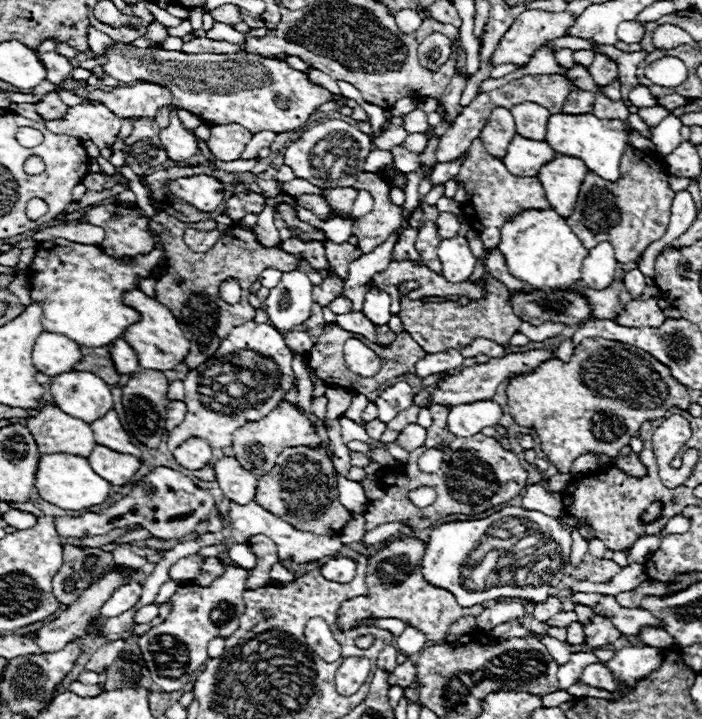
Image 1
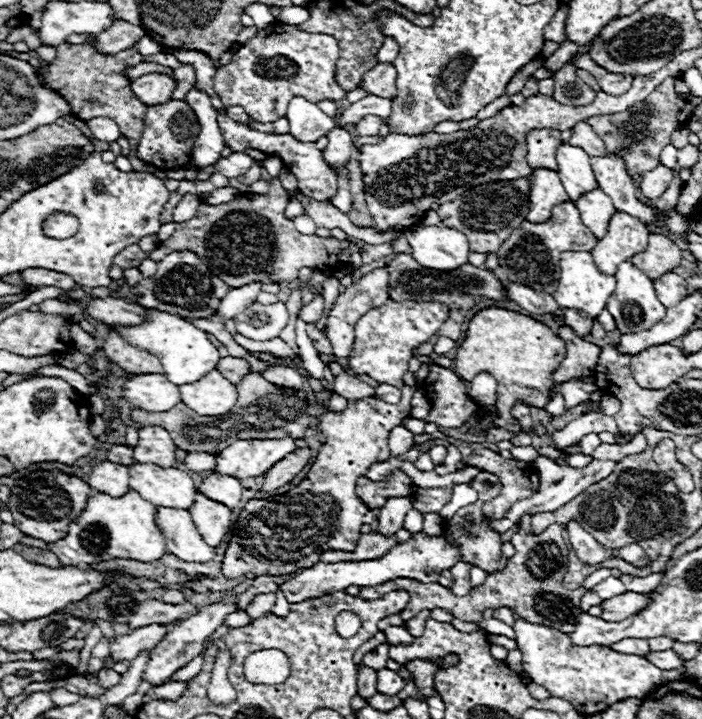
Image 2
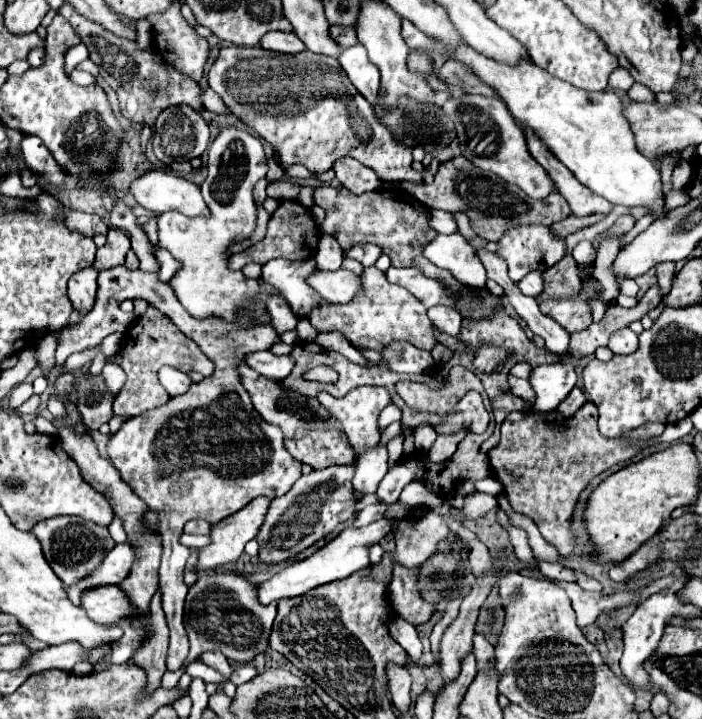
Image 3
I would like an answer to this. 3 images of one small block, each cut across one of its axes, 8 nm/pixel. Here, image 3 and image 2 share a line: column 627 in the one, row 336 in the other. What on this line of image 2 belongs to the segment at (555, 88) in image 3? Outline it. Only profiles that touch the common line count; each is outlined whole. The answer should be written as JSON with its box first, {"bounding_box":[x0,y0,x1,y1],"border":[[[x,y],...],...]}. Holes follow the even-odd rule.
{"bounding_box":[108,308,220,384],"border":[[[148,308],[146,312],[146,320],[140,326],[108,326],[110,332],[116,332],[118,336],[122,336],[128,344],[142,348],[146,352],[152,352],[156,358],[160,358],[160,362],[164,364],[164,374],[168,376],[170,382],[174,384],[190,384],[200,380],[206,372],[210,372],[210,368],[216,368],[216,362],[220,358],[220,352],[214,344],[210,344],[208,336],[204,330],[196,328],[192,322],[168,314],[168,312],[160,312],[156,308]]]}

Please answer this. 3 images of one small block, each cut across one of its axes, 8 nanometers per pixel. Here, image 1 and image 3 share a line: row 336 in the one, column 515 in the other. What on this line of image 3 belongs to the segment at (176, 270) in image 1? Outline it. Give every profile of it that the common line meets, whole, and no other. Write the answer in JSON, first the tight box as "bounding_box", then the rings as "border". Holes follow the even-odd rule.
{"bounding_box":[402,156,572,242],"border":[[[456,156],[448,162],[442,162],[432,184],[402,184],[402,188],[428,208],[464,212],[470,218],[474,232],[488,242],[498,242],[504,234],[504,228],[512,228],[512,224],[552,226],[554,222],[560,222],[572,214],[568,202],[558,192],[552,192],[548,200],[532,200],[530,196],[524,196],[524,192],[520,192],[520,188],[516,188],[514,184],[500,180],[500,176],[492,172],[476,168],[464,156]]]}

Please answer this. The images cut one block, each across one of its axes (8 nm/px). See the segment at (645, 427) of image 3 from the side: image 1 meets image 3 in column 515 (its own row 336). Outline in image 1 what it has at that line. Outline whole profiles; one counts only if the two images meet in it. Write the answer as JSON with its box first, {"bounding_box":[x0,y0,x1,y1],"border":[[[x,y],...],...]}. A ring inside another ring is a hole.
{"bounding_box":[398,272,520,352],"border":[[[488,272],[484,274],[486,280],[486,292],[484,298],[478,302],[470,302],[468,306],[458,306],[456,302],[424,302],[424,300],[408,300],[406,292],[417,287],[414,281],[406,282],[399,286],[402,308],[398,312],[404,330],[428,352],[444,352],[448,348],[462,350],[466,348],[474,338],[488,338],[492,342],[498,342],[502,346],[510,346],[510,336],[518,332],[520,318],[512,312],[510,306],[510,290],[504,288],[498,280],[494,280]]]}

